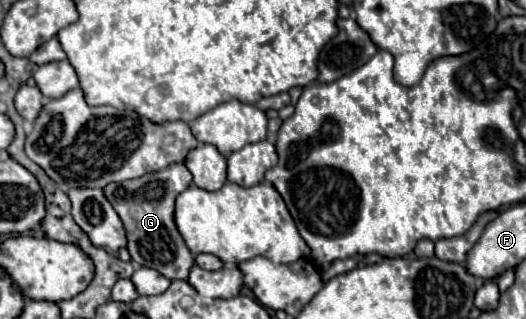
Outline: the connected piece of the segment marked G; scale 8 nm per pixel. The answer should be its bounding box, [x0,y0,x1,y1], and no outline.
[103,163,193,279]

